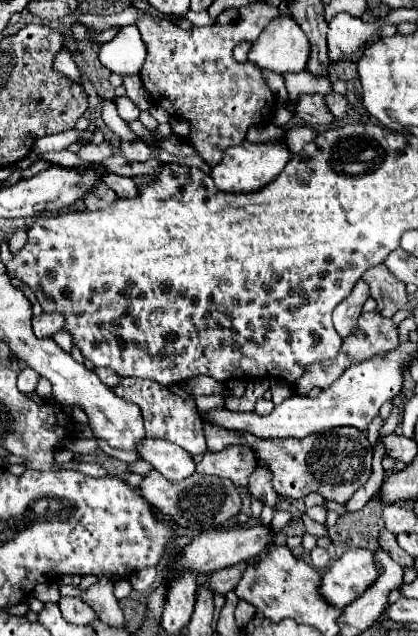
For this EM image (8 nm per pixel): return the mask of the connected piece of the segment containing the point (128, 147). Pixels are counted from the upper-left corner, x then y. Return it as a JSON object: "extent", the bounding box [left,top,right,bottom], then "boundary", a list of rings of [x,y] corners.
{"extent":[122,141,152,161],"boundary":[[[130,141],[130,143],[122,143],[122,155],[130,161],[146,161],[152,155],[152,149],[142,141]]]}

